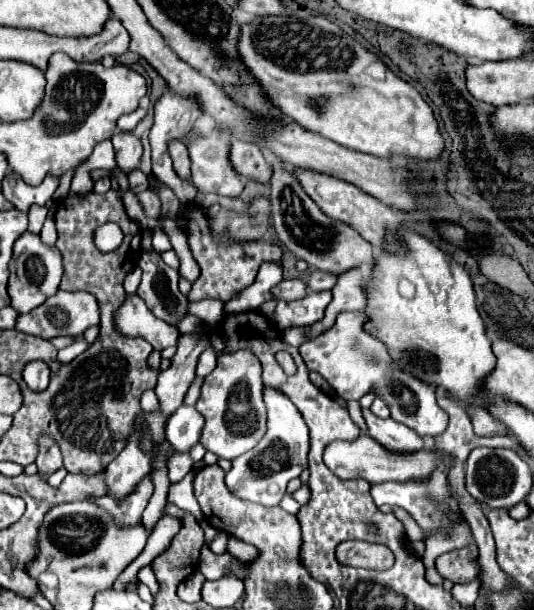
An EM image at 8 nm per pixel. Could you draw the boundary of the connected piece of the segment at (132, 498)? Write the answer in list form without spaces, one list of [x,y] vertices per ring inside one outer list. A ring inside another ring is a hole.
[[[146,475],[136,487],[132,493],[128,493],[124,499],[116,499],[116,497],[100,497],[100,499],[92,499],[96,505],[108,509],[116,521],[120,521],[120,525],[134,525],[142,519],[142,511],[144,507],[148,505],[150,497],[152,497],[152,491],[154,491],[154,483],[152,483],[152,477]]]

